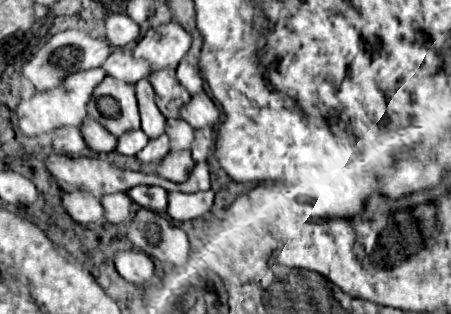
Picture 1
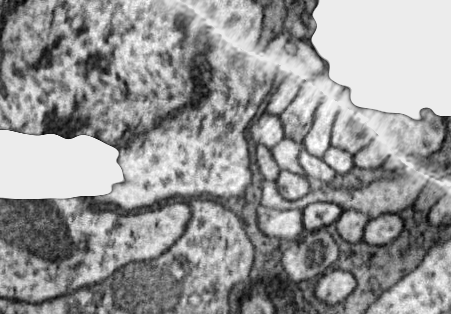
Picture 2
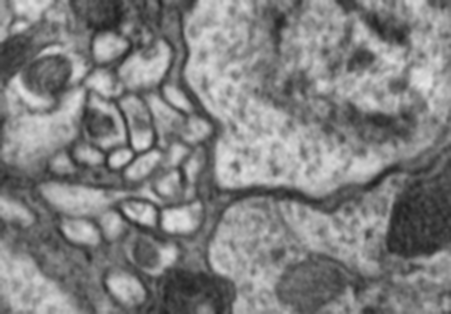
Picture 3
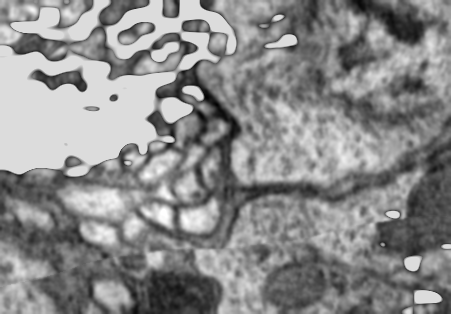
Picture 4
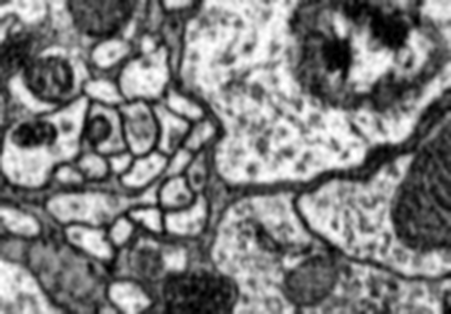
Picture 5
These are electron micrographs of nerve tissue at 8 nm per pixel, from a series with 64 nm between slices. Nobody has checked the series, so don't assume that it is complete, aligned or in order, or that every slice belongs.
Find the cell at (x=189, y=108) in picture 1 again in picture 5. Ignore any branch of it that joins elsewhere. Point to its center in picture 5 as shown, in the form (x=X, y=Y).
(x=202, y=131)

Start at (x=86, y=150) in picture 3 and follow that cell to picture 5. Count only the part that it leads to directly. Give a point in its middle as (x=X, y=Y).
(x=93, y=166)

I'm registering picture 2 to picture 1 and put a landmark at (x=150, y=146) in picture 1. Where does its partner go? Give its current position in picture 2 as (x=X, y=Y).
(x=321, y=162)

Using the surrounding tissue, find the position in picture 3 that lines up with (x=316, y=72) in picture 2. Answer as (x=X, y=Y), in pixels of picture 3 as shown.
(x=125, y=73)

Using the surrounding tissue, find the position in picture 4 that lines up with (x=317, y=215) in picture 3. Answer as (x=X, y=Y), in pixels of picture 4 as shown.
(x=332, y=214)

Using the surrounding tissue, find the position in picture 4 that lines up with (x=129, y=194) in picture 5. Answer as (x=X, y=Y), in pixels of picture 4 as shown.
(x=144, y=193)

